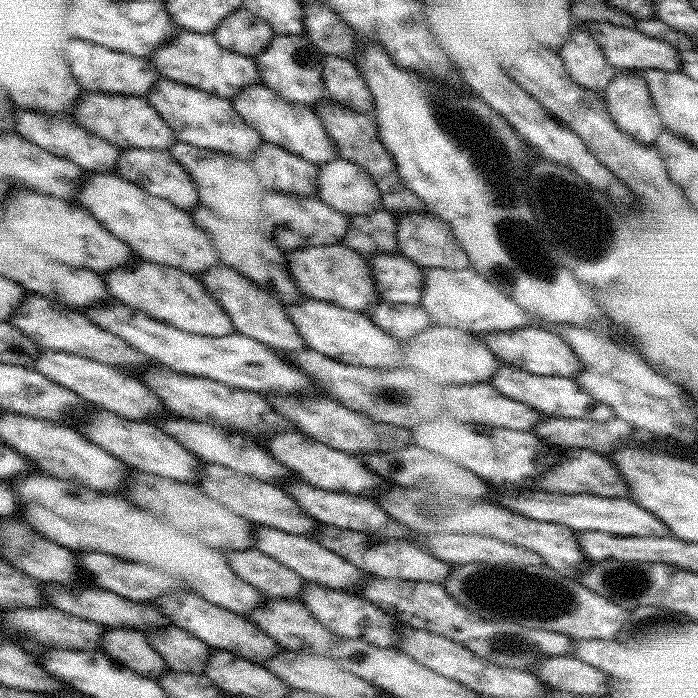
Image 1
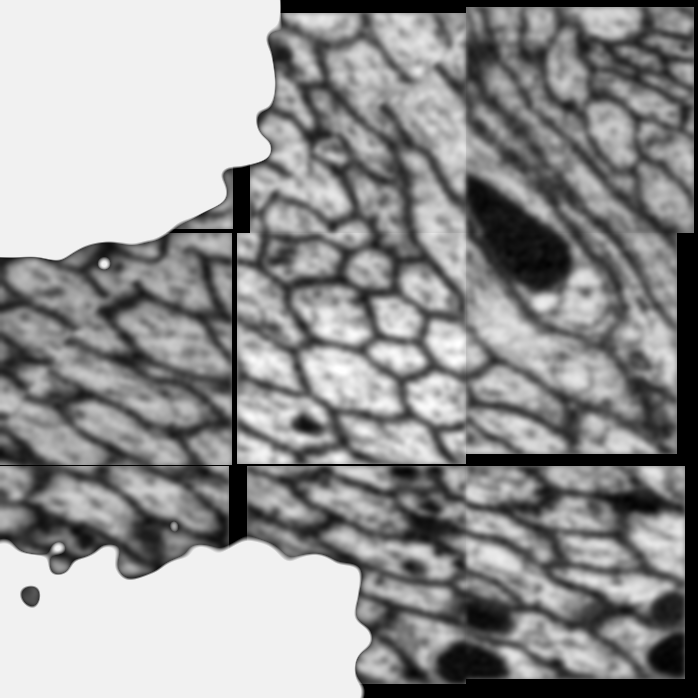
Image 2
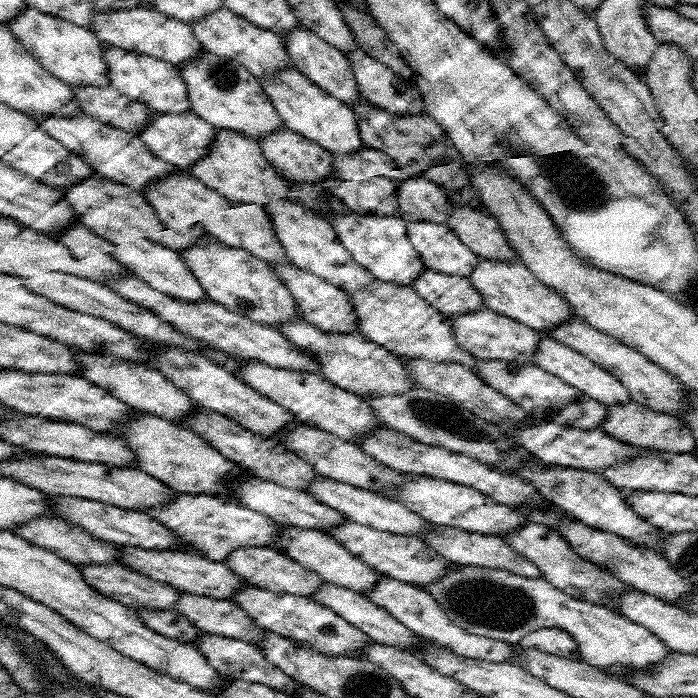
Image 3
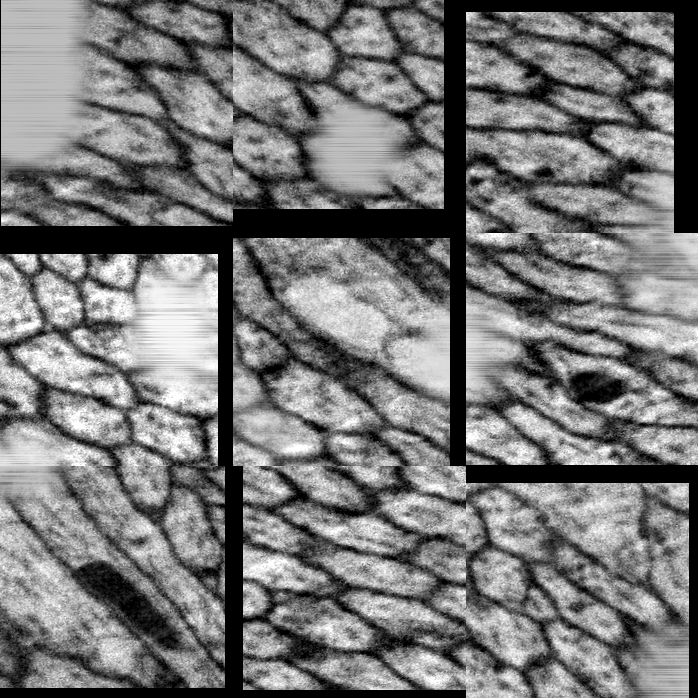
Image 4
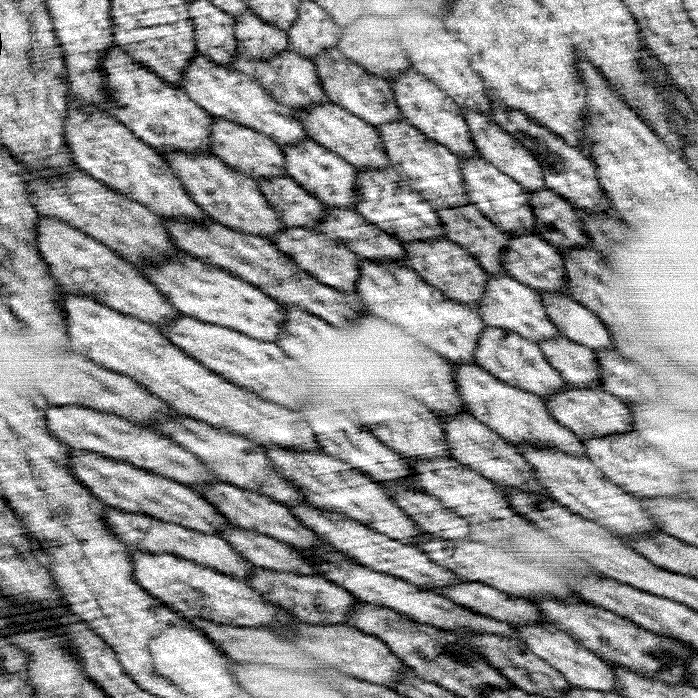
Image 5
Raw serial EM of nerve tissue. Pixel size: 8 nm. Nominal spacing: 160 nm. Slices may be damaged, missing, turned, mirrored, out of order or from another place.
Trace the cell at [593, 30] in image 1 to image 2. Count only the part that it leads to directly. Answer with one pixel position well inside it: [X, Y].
[650, 104]

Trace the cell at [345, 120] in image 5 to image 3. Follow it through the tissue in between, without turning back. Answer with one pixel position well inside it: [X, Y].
[143, 32]

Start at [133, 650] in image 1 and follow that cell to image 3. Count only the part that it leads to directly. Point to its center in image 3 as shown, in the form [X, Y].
[174, 625]

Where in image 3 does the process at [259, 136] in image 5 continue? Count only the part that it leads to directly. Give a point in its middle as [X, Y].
[71, 53]

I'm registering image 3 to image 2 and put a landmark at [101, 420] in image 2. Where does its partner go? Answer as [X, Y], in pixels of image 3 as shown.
[125, 330]

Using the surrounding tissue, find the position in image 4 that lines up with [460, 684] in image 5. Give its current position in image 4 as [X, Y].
[425, 675]

